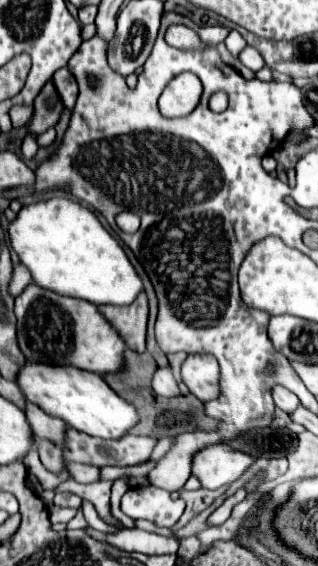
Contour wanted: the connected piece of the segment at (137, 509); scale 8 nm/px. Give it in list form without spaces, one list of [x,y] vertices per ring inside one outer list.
[[[156,486],[146,488],[130,488],[122,496],[122,512],[130,518],[144,518],[154,522],[160,528],[172,528],[182,512],[186,502],[182,498],[172,498],[170,492],[160,490]]]

